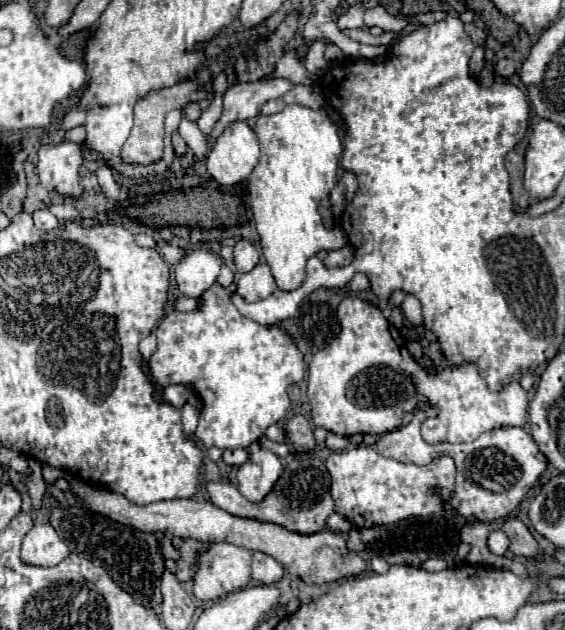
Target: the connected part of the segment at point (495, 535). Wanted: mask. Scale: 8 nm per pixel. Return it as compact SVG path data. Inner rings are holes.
M496 527L496 529L490 531L488 547L490 547L490 551L494 551L494 555L504 555L506 549L508 549L508 545L510 545L510 539L508 539L508 535L502 529Z

